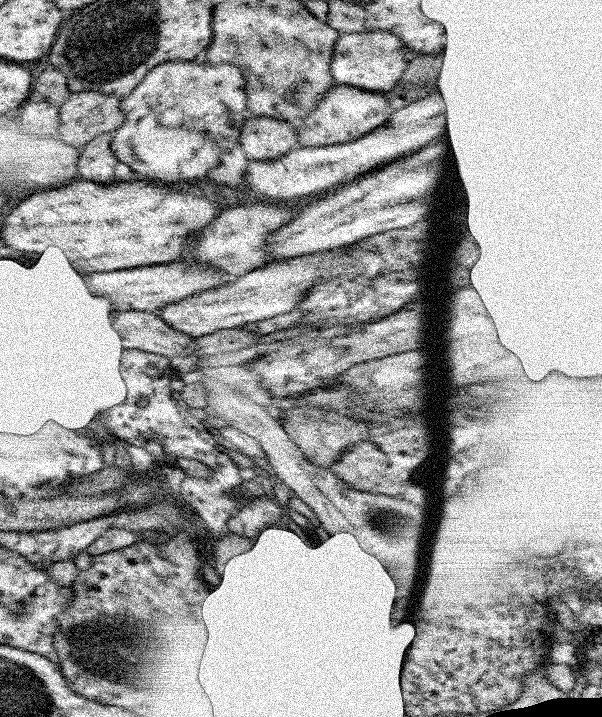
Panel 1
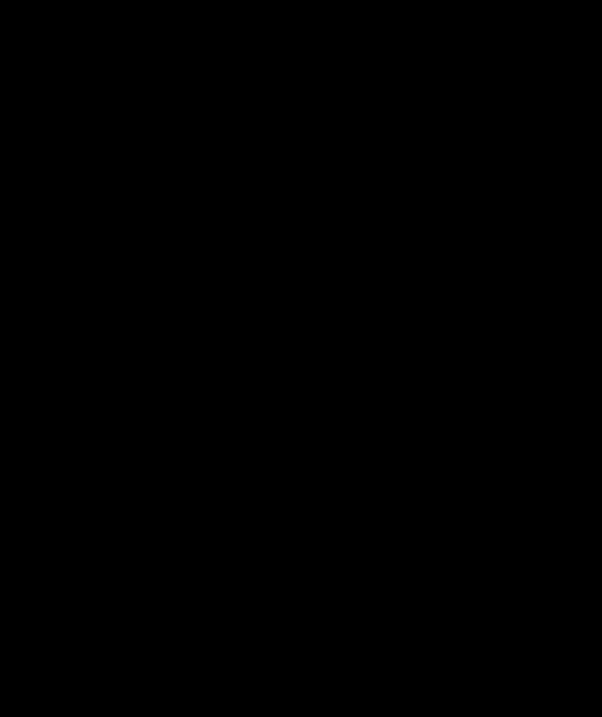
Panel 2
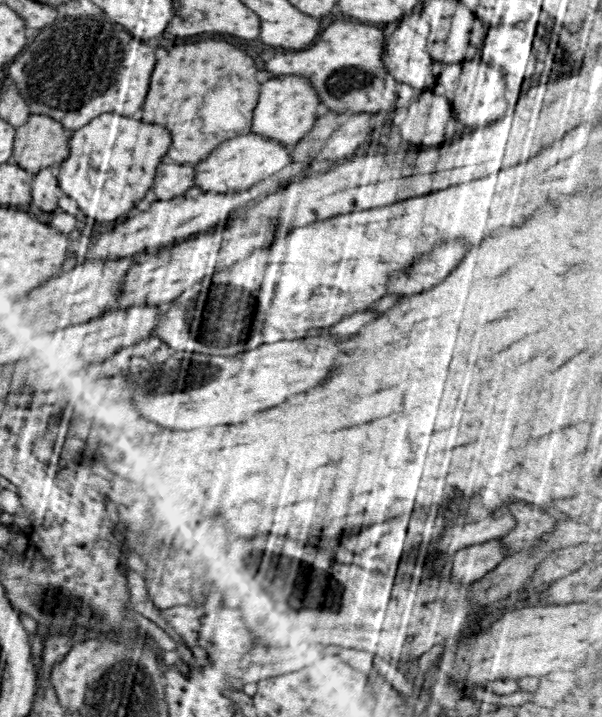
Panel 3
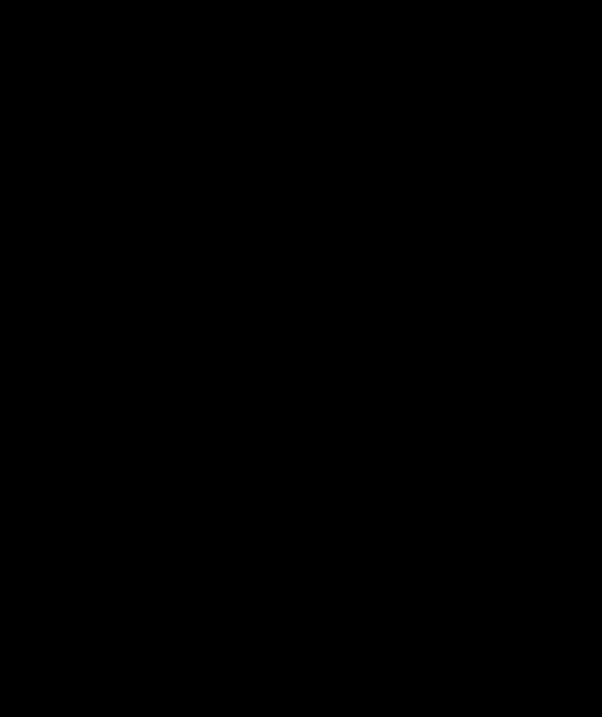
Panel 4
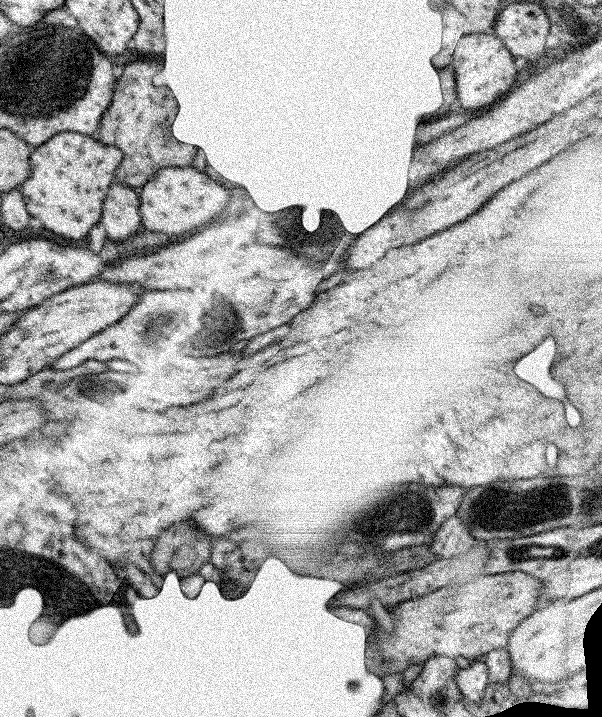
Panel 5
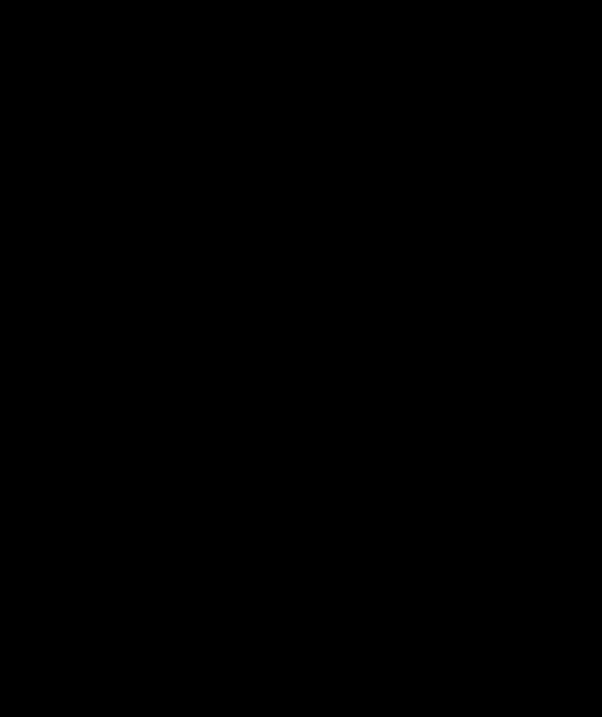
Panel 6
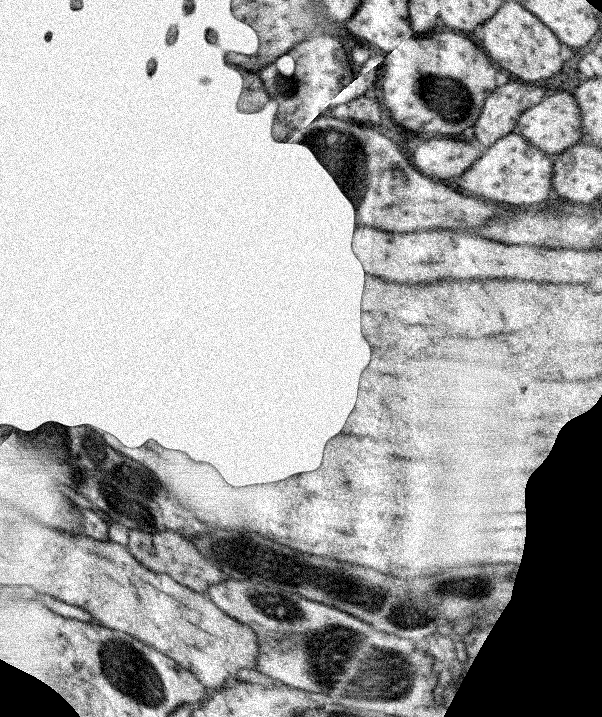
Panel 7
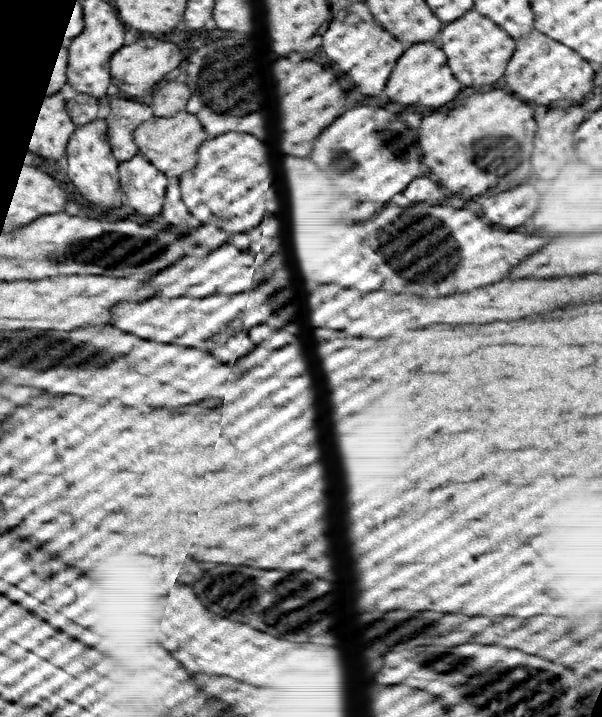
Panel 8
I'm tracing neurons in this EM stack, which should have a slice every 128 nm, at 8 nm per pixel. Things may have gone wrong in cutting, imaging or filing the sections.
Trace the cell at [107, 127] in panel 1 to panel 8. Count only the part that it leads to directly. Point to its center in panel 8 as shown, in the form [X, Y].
[170, 144]

